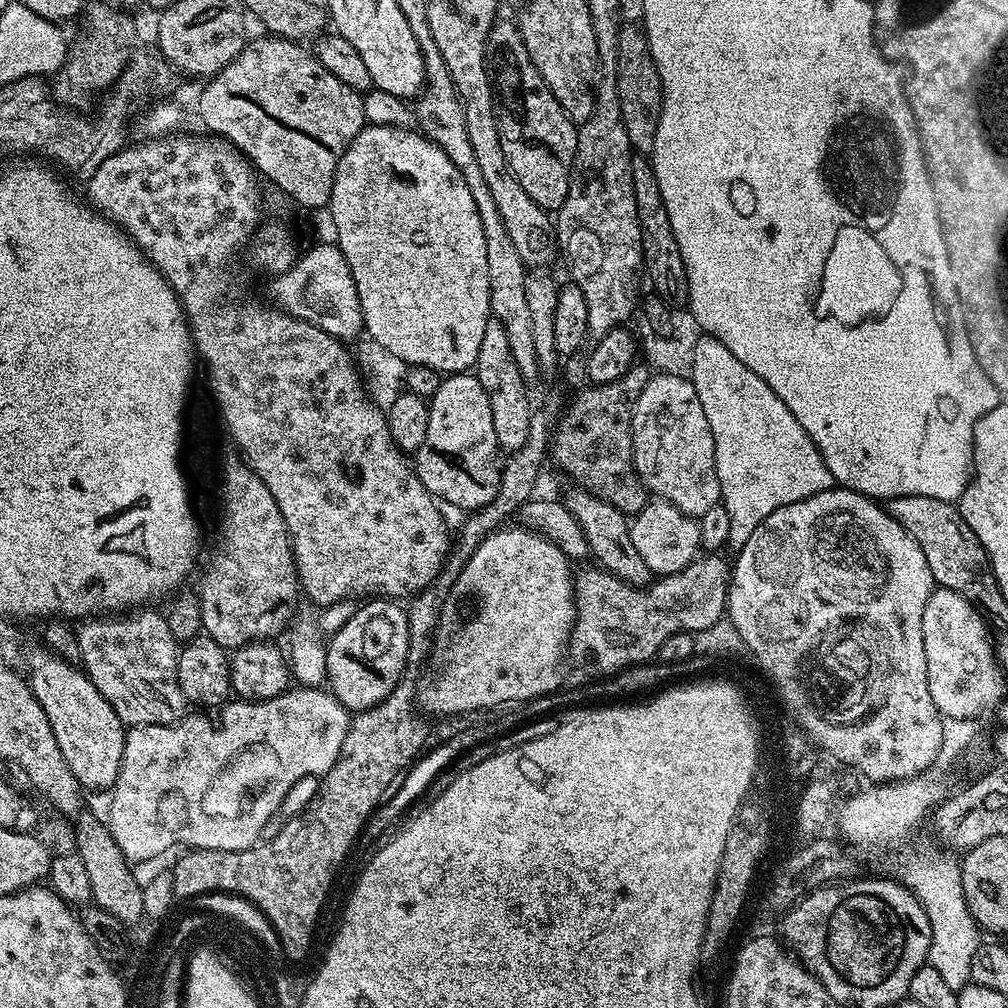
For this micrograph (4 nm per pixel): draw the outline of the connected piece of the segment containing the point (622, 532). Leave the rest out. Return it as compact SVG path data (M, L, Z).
M579 486L569 487L569 492L562 496L562 503L574 514L580 523L580 529L588 543L588 550L595 563L605 572L612 573L619 580L625 580L633 586L647 586L652 583L654 574L646 562L642 562L642 554L638 554L632 537L632 526L629 517L622 510L618 510L610 502L598 498L592 492Z

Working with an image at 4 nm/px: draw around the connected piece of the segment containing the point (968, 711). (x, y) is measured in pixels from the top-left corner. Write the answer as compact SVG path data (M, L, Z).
M937 587L922 610L922 638L926 650L926 670L930 682L930 698L938 706L941 717L971 721L987 708L995 709L1005 699L1005 669L998 663L990 629L973 604L962 594Z

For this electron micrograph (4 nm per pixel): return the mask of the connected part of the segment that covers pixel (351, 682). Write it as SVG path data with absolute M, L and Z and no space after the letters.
M372 598L369 604L364 604L355 609L351 618L337 632L331 633L326 647L326 670L328 671L327 687L332 695L342 702L342 706L349 713L364 712L376 704L383 702L400 683L405 675L404 664L409 663L408 658L408 620L403 607L396 605L388 598Z

